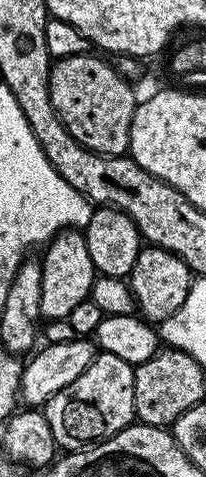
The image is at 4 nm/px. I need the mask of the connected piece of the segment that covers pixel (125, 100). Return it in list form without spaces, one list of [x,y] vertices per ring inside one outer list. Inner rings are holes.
[[[90,52],[58,58],[51,66],[51,102],[55,113],[63,120],[64,127],[83,144],[86,149],[104,155],[123,155],[131,143],[131,120],[135,114],[137,96],[131,90],[132,82],[119,72],[114,64],[91,57]]]

